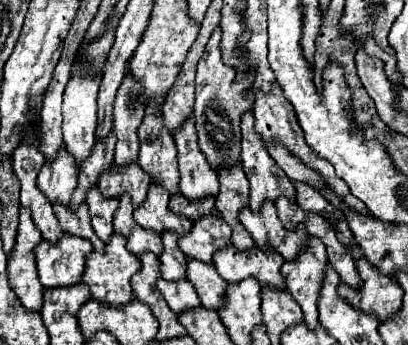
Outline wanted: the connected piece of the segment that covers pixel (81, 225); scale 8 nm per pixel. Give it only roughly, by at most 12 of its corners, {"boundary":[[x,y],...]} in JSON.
{"boundary":[[85,202],[73,214],[53,206],[63,232],[93,238]]}

